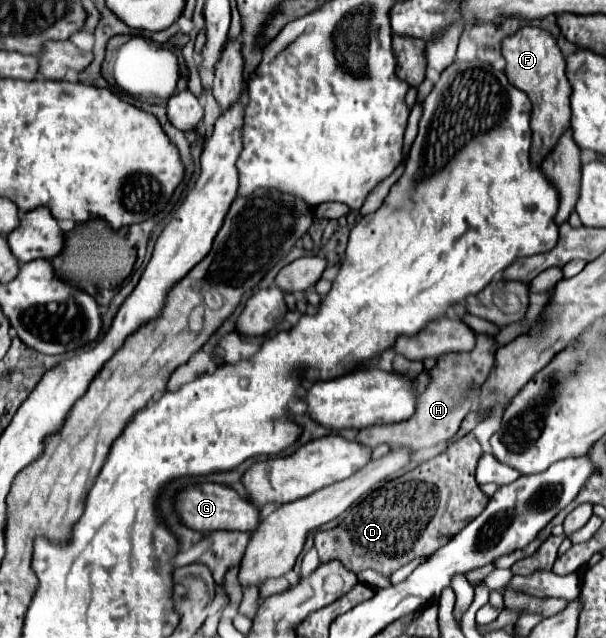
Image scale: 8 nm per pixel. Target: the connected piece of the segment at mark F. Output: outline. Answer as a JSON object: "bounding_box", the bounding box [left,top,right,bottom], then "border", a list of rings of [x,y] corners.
{"bounding_box":[502,27,570,165],"border":[[[522,27],[518,33],[502,41],[502,55],[506,59],[508,81],[528,93],[532,101],[532,165],[542,165],[542,157],[554,149],[554,141],[570,127],[570,83],[566,79],[566,61],[556,45],[556,39],[538,27]]]}

